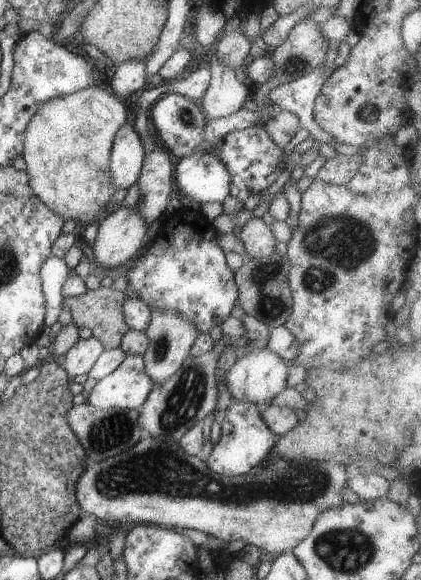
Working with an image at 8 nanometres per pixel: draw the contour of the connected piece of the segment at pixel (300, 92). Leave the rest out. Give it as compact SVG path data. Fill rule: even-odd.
M322 61L307 75L270 88L267 98L274 102L278 108L292 112L299 120L299 128L307 130L311 138L318 141L319 144L329 144L340 155L355 155L360 148L370 147L369 142L364 142L361 146L336 144L330 140L330 136L324 130L320 130L316 126L313 120L312 105L328 74L330 74L330 70Z

